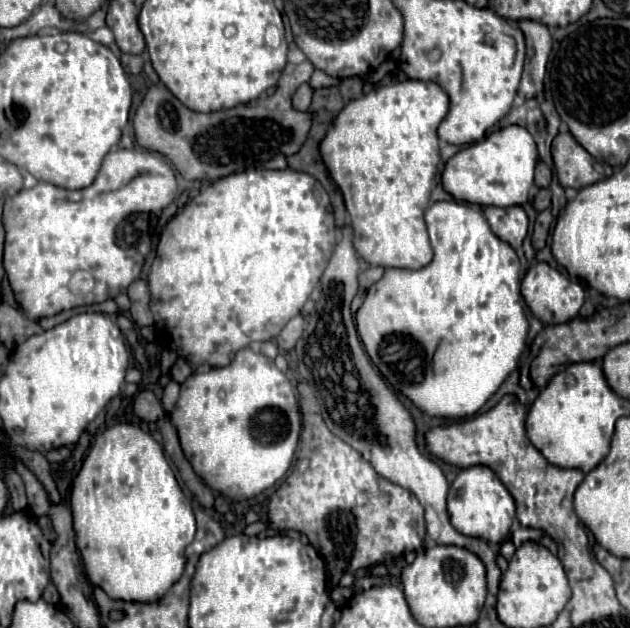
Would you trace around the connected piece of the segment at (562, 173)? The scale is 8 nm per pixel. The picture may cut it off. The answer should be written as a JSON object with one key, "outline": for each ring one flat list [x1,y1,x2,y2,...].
{"outline":[[569,132,555,136,551,152,555,172,563,188,581,190,605,178,603,172,597,172,595,158,581,144,577,144,577,140]]}

